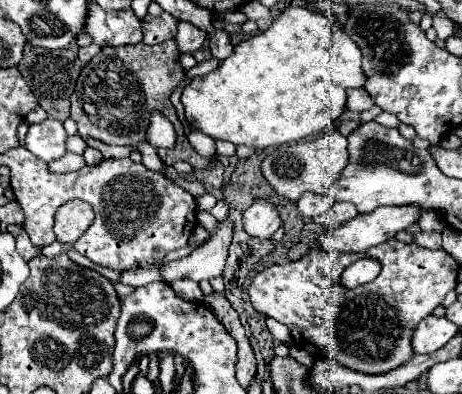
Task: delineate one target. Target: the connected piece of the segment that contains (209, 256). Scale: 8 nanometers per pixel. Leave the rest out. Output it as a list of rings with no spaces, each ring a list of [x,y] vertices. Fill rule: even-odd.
[[[229,219],[221,221],[219,231],[199,249],[195,249],[189,257],[179,259],[179,261],[171,261],[167,265],[163,265],[161,271],[161,279],[165,283],[173,283],[179,279],[191,279],[191,281],[211,281],[215,277],[223,275],[223,267],[225,267],[225,259],[227,259],[227,249],[231,243],[231,227],[233,223]]]

